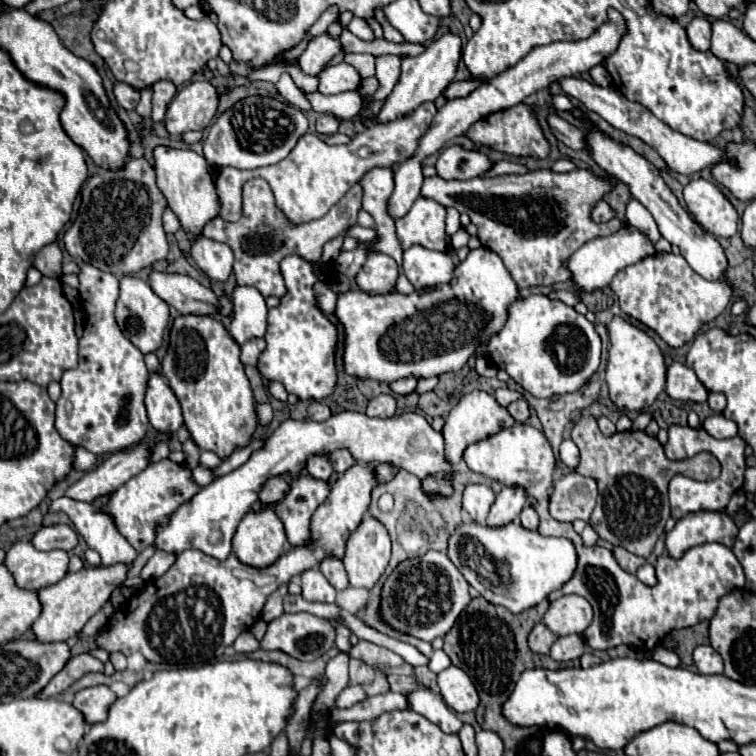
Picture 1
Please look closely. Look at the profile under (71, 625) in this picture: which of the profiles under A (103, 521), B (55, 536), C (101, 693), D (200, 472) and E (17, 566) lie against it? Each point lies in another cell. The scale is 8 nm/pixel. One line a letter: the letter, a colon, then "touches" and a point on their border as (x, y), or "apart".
A: touches (115, 563)
B: apart
C: apart
D: apart
E: touches (53, 583)

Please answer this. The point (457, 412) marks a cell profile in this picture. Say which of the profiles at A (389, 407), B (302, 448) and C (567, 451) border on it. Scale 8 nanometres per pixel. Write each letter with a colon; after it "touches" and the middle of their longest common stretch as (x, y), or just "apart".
A: apart
B: touches (444, 450)
C: apart

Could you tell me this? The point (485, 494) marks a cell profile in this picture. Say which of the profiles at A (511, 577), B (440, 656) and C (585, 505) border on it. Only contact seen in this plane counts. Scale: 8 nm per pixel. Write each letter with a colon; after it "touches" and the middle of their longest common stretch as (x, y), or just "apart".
A: touches (476, 522)
B: apart
C: apart

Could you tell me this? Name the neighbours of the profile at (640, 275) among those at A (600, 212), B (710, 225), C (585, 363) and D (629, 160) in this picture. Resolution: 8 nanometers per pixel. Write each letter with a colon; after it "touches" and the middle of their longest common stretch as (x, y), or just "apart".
A: apart
B: apart
C: apart
D: touches (697, 272)

